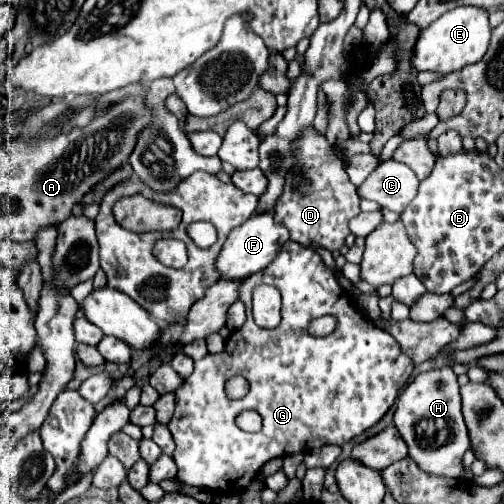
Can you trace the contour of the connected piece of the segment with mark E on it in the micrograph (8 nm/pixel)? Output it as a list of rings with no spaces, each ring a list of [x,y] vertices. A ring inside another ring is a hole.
[[[460,6],[456,10],[446,12],[440,16],[432,26],[420,32],[416,42],[416,54],[412,56],[412,64],[416,70],[434,70],[440,74],[450,74],[460,70],[466,64],[478,62],[482,54],[486,54],[490,44],[490,24],[488,24],[488,10],[480,6]]]

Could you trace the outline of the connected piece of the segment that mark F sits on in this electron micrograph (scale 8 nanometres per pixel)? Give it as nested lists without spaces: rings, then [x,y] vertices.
[[[256,214],[248,222],[232,230],[232,234],[228,234],[216,258],[216,270],[224,280],[244,280],[264,270],[264,266],[272,262],[272,258],[276,256],[276,250],[280,250],[284,242],[288,242],[288,230],[284,230],[284,226],[276,226],[272,214]]]

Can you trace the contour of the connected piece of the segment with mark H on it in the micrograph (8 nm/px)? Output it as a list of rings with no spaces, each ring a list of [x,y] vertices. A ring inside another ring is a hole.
[[[450,366],[418,374],[396,400],[394,424],[408,444],[410,458],[428,474],[458,478],[462,474],[462,454],[468,446],[468,430],[460,412],[460,388]]]

